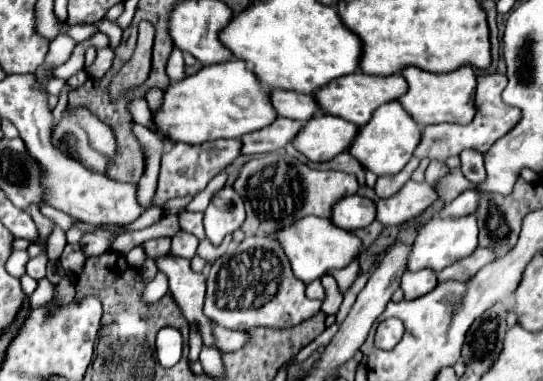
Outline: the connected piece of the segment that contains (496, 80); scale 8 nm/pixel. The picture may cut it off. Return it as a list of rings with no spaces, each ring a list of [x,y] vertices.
[[[482,74],[478,76],[478,88],[476,88],[476,116],[470,124],[462,126],[462,124],[432,124],[432,126],[426,126],[422,130],[422,140],[414,152],[416,158],[430,158],[430,160],[446,160],[448,156],[454,156],[454,154],[460,154],[462,150],[466,148],[474,148],[474,150],[480,150],[480,152],[488,152],[490,146],[500,140],[502,136],[506,136],[506,132],[510,132],[514,128],[514,124],[518,124],[520,120],[520,112],[518,108],[514,106],[508,106],[504,104],[502,100],[502,90],[506,88],[508,80],[504,74]]]

